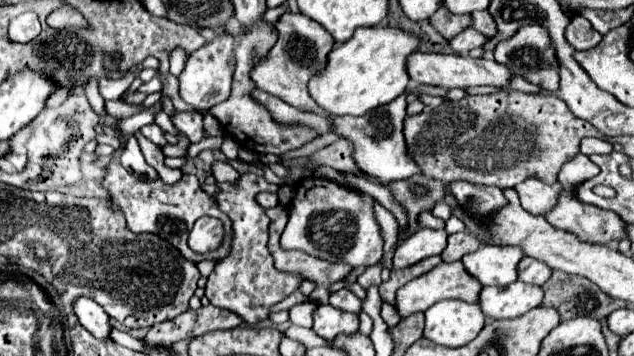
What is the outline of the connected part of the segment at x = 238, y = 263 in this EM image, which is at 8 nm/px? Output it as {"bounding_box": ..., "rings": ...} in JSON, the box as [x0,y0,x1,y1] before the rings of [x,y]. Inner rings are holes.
{"bounding_box":[206,174,302,326],"rings":[[[242,174],[238,184],[220,184],[220,194],[216,194],[218,206],[230,216],[232,226],[234,226],[234,240],[232,240],[232,250],[226,260],[220,260],[214,268],[214,272],[208,276],[206,284],[206,298],[218,306],[226,308],[242,318],[244,324],[254,326],[270,316],[270,308],[296,292],[302,284],[302,276],[290,274],[290,272],[280,272],[274,268],[274,260],[268,252],[268,216],[256,201],[256,194],[266,190],[266,192],[276,192],[278,186],[266,182],[262,176],[256,174]]]}

